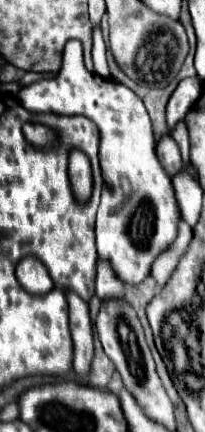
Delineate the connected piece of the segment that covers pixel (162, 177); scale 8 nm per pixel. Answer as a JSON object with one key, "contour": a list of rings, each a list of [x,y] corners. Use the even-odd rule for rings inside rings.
{"contour":[[[70,40],[63,51],[61,71],[51,79],[39,79],[21,87],[17,99],[29,111],[59,115],[85,115],[99,129],[99,163],[103,175],[101,205],[97,211],[97,253],[127,285],[139,285],[151,273],[151,265],[177,237],[181,209],[171,177],[155,151],[155,137],[143,101],[123,83],[101,79],[83,65],[82,44]]]}

